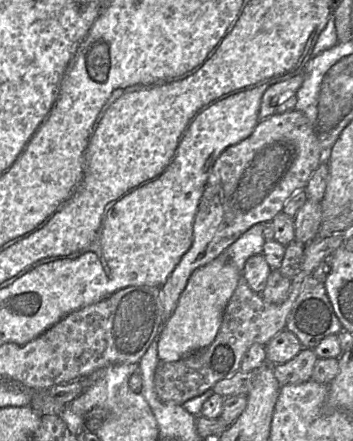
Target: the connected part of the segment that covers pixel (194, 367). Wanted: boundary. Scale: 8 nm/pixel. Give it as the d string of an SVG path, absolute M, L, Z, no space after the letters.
M298 270L291 278L290 290L285 301L281 304L273 304L253 292L241 274L237 287L225 308L214 341L179 361L163 362L159 359L154 374L154 387L158 399L167 404L183 405L186 401L212 389L217 382L232 377L240 370L243 355L253 344L266 345L285 329L289 313L307 276L304 270Z

